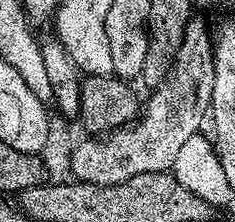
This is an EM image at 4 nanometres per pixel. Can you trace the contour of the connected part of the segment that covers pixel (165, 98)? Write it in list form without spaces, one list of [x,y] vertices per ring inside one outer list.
[[[192,19],[186,25],[185,37],[178,49],[173,52],[171,67],[167,71],[167,76],[160,86],[151,90],[151,95],[144,103],[142,114],[135,123],[101,137],[86,137],[73,146],[71,157],[71,171],[73,178],[78,181],[98,184],[100,186],[110,186],[120,184],[130,177],[141,175],[142,173],[169,172],[178,163],[176,156],[187,139],[198,133],[204,119],[207,120],[212,97],[213,80],[215,79],[214,61],[214,41],[210,37],[206,28]]]

